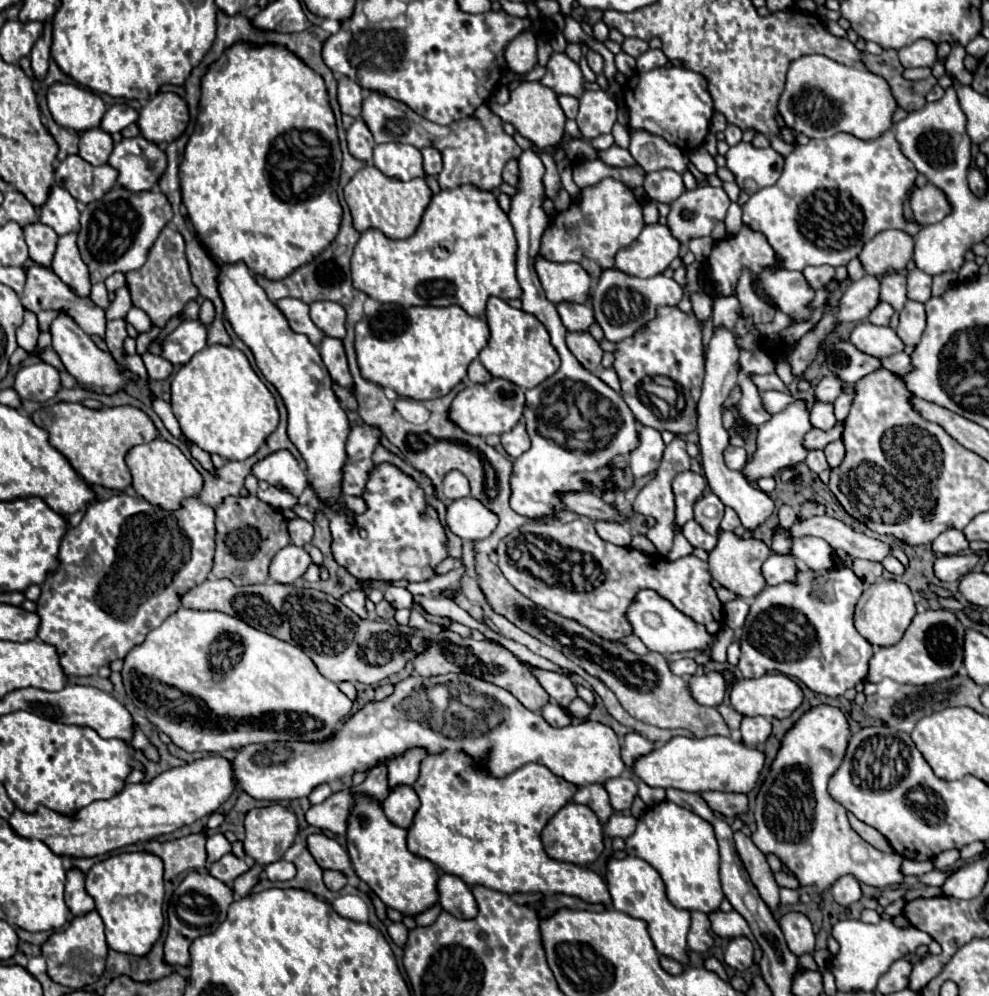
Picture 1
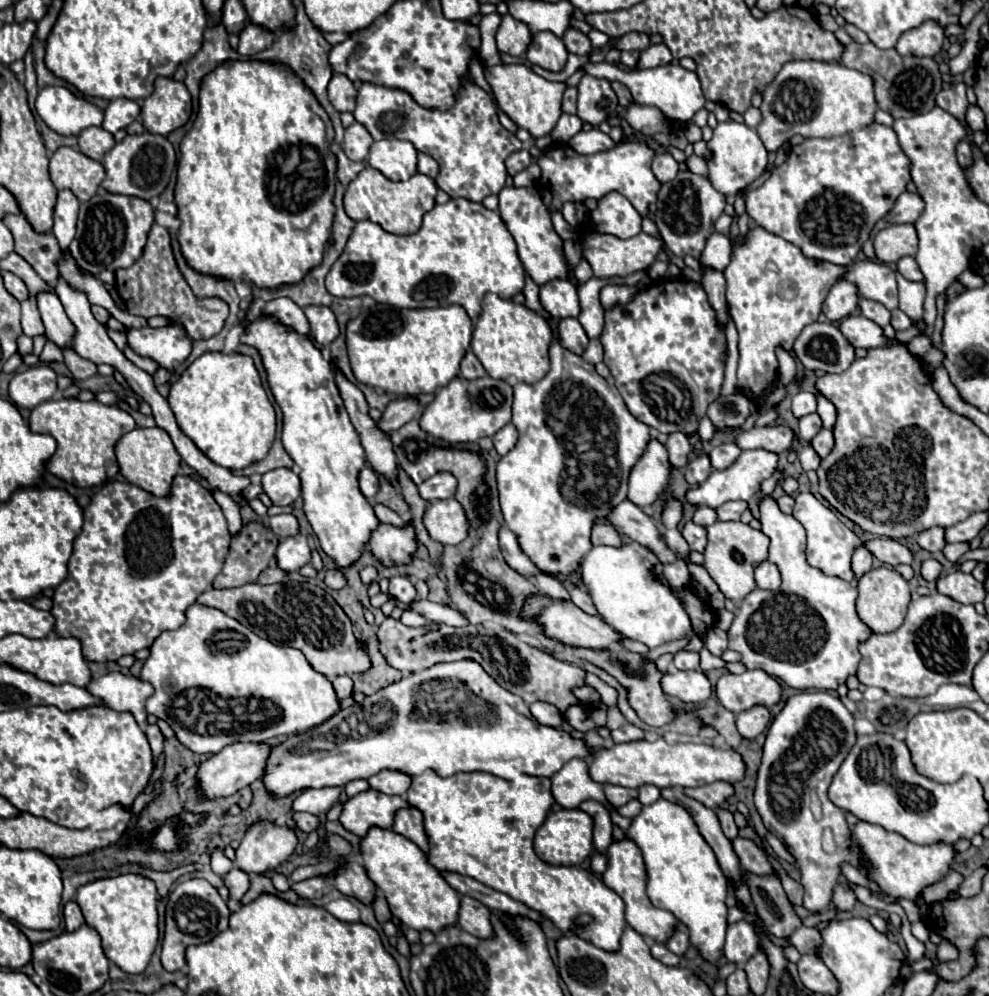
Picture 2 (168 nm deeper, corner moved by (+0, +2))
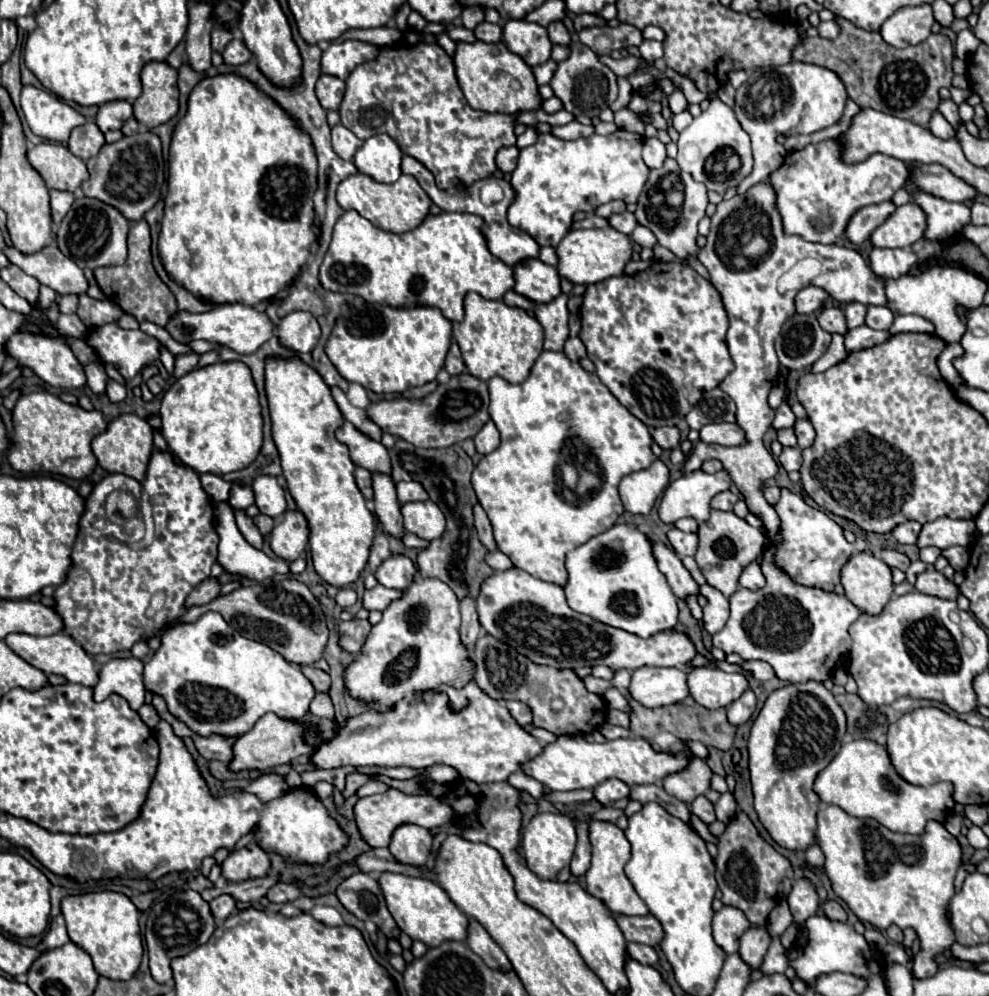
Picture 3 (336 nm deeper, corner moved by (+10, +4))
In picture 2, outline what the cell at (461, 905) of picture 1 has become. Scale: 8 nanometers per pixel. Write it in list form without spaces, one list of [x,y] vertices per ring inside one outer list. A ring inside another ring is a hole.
[[[470,896],[460,898],[460,912],[458,912],[458,926],[478,938],[492,936],[490,924],[490,910]]]

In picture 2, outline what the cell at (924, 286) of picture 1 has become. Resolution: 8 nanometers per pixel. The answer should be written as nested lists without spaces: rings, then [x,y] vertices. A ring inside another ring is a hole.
[[[910,256],[898,260],[898,272],[900,272],[906,280],[912,280],[912,282],[922,282],[922,280],[924,280],[924,276],[920,274],[920,268],[918,268],[916,260],[910,258]]]

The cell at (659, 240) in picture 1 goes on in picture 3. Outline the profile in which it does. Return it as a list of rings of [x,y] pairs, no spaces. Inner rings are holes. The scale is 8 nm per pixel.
[[[612,226],[602,230],[570,230],[562,242],[556,246],[558,264],[556,270],[562,278],[572,284],[596,284],[608,280],[610,276],[620,276],[626,262],[632,258],[632,240],[630,236],[614,230]]]

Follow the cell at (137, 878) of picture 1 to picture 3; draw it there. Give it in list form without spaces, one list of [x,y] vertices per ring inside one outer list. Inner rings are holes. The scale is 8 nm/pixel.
[[[98,892],[84,896],[66,896],[62,900],[62,916],[66,920],[70,942],[80,946],[94,962],[94,970],[110,980],[130,980],[140,966],[142,938],[138,926],[138,910],[128,896],[118,892]]]

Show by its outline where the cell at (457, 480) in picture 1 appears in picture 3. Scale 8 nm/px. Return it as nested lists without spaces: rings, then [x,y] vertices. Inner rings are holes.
[[[396,482],[396,496],[398,496],[400,504],[418,502],[418,500],[422,502],[422,500],[428,498],[426,490],[418,482]]]

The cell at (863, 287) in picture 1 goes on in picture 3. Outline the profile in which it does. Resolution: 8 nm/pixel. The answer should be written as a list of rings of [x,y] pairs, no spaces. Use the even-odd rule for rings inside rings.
[[[806,286],[796,294],[796,312],[798,314],[814,314],[820,310],[826,302],[828,294],[822,288],[816,286]]]

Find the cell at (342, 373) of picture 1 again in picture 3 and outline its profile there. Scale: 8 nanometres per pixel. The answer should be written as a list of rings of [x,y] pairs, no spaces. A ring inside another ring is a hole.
[[[372,476],[374,480],[374,504],[376,504],[376,516],[384,528],[384,532],[390,538],[402,540],[404,536],[404,526],[402,526],[402,514],[400,514],[400,504],[396,500],[396,490],[394,482],[390,476]]]

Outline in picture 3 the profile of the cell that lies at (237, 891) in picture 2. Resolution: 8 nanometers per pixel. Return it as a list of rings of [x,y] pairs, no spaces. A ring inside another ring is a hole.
[[[218,896],[210,902],[210,910],[212,910],[212,916],[222,922],[226,920],[226,916],[230,916],[236,908],[236,902],[232,900],[232,896]]]

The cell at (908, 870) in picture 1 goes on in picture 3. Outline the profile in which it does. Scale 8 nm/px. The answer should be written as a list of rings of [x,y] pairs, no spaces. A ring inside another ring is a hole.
[[[840,806],[818,810],[818,846],[824,852],[824,874],[834,894],[848,904],[860,922],[886,930],[890,924],[912,928],[920,940],[920,952],[912,968],[916,978],[938,972],[936,954],[950,950],[954,930],[948,920],[948,904],[954,896],[954,876],[962,864],[958,840],[942,822],[930,820],[922,834],[896,834],[872,818],[848,816]]]

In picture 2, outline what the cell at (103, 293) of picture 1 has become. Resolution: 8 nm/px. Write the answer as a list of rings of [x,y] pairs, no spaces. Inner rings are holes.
[[[60,190],[54,208],[52,234],[58,238],[62,250],[68,250],[76,234],[76,220],[78,220],[78,198],[70,190]]]

